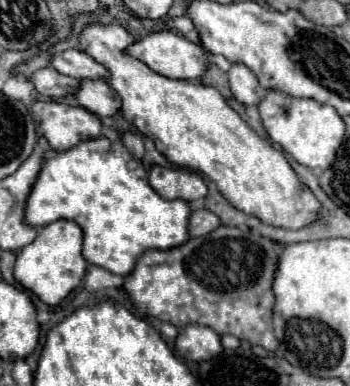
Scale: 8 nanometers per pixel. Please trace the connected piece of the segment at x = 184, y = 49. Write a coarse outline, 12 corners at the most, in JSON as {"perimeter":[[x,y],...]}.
{"perimeter":[[171,30],[151,32],[125,52],[167,78],[207,70],[203,48]]}

